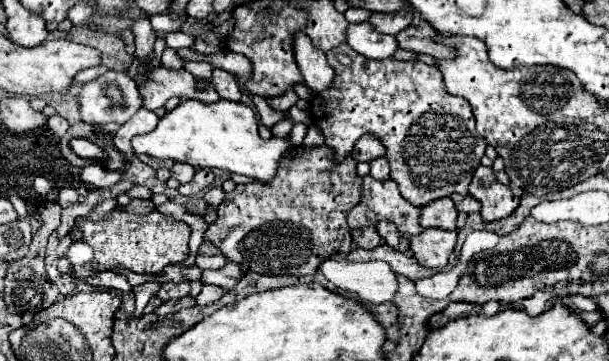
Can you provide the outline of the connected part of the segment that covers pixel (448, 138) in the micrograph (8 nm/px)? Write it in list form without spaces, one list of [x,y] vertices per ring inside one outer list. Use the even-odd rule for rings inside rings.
[[[347,43],[325,55],[335,71],[335,79],[329,89],[311,95],[309,115],[321,129],[325,145],[333,149],[333,161],[343,161],[357,139],[369,133],[385,145],[391,179],[411,205],[423,207],[453,193],[467,195],[467,187],[485,155],[487,143],[475,129],[469,103],[447,93],[435,65],[397,59],[371,61],[355,53]],[[337,53],[347,53],[353,65],[343,67],[335,59]]]

